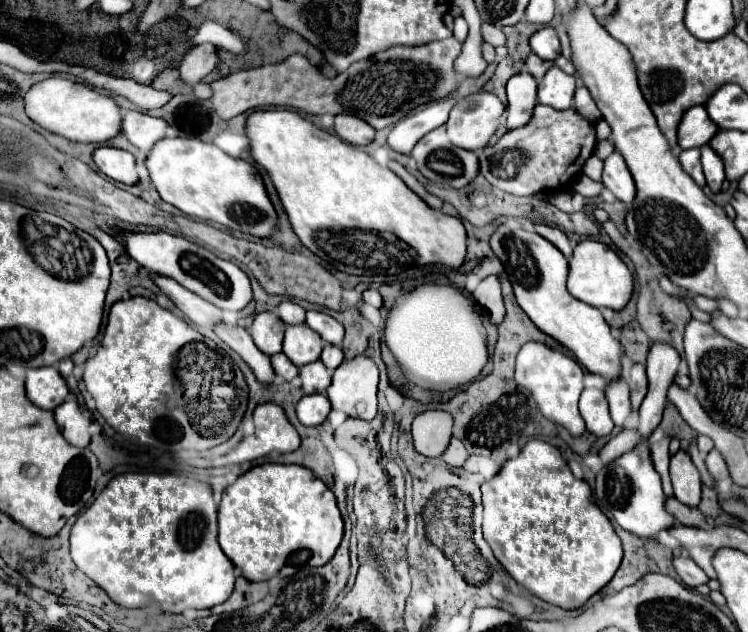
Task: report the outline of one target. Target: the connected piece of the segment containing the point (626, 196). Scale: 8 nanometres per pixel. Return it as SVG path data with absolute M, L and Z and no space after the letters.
M613 152L605 160L603 168L603 184L617 196L617 200L631 204L635 198L635 182L633 176L619 152Z

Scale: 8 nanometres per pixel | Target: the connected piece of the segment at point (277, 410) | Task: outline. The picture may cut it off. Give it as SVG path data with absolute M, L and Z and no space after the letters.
M261 404L255 408L255 434L243 438L243 442L229 454L217 458L217 466L241 464L255 458L263 458L271 452L293 452L299 448L299 434L285 418L285 412L277 404Z

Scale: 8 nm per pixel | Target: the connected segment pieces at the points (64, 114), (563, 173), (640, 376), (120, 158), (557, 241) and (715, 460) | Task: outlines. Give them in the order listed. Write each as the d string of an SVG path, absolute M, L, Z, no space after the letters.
M51 76L33 84L25 94L25 112L41 128L71 142L105 142L121 134L121 112L111 96L61 76Z
M537 104L529 124L509 130L493 146L477 150L479 172L485 180L489 180L489 184L515 196L533 196L539 192L567 188L593 154L595 142L593 124L587 122L575 108L559 112Z
M635 364L629 372L627 378L629 390L631 390L631 406L633 410L639 410L645 394L647 394L647 376L645 376L645 366L643 364Z
M101 146L93 152L93 160L95 160L97 168L115 182L137 184L137 180L139 180L137 170L135 170L135 158L133 158L133 154L129 154L125 150Z
M537 224L537 226L535 226L535 232L537 232L539 236L543 236L545 240L551 240L551 244L553 244L559 252L563 252L565 258L571 258L573 248L571 248L571 244L569 244L569 238L567 238L559 228L551 228L551 226L545 226L545 224Z
M711 450L711 452L709 452L709 456L707 456L707 470L709 470L709 474L711 474L717 482L729 476L727 464L725 464L725 460L723 460L723 456L721 456L719 450Z

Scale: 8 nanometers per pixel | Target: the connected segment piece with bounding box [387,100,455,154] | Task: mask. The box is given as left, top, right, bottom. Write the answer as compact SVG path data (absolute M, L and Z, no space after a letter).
M441 100L429 104L425 110L407 116L389 134L389 146L401 154L409 154L413 146L431 130L443 126L449 118L449 110L453 108L453 100Z

